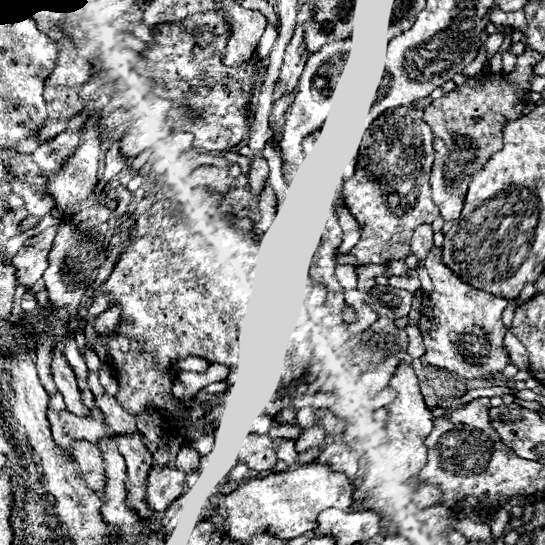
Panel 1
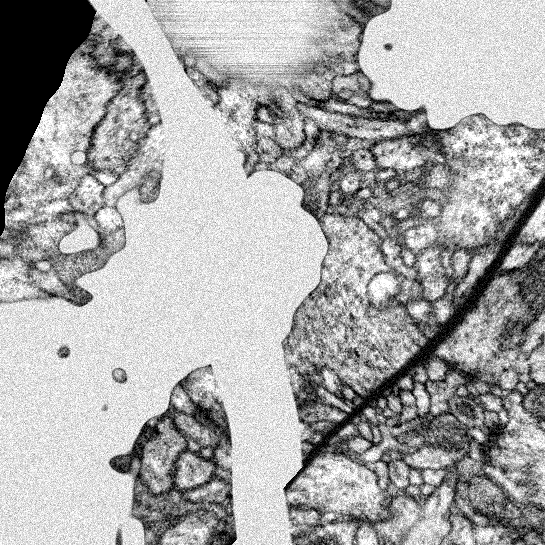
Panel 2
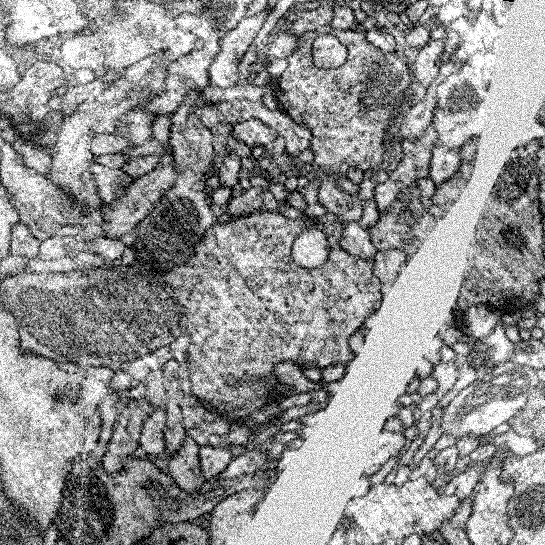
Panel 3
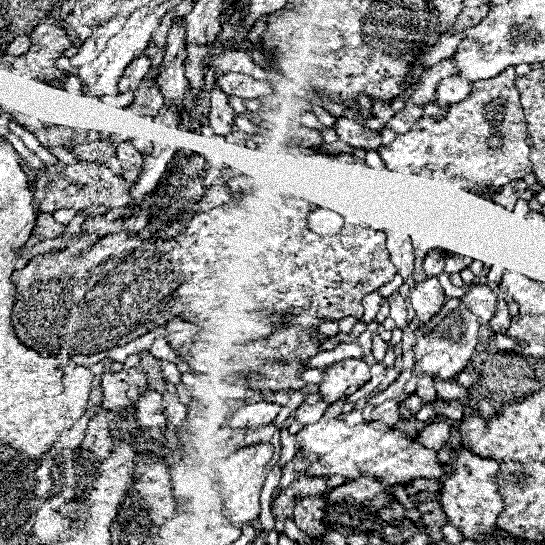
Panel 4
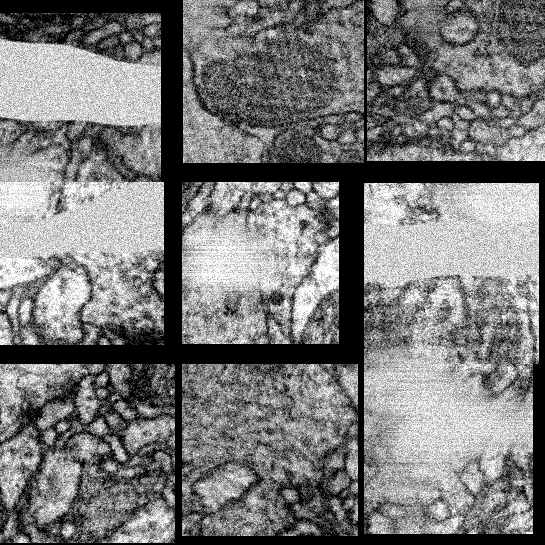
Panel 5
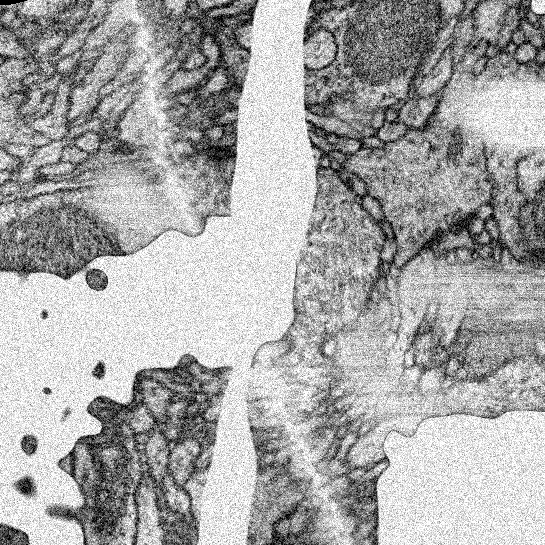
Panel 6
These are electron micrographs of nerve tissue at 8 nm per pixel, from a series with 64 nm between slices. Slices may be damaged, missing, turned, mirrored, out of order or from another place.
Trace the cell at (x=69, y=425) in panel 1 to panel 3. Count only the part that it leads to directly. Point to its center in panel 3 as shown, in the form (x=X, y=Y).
(x=126, y=434)

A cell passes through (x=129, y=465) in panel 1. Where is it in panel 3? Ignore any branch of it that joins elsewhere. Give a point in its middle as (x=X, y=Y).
(x=184, y=468)

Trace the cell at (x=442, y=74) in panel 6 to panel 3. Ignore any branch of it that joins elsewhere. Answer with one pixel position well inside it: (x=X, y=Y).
(x=445, y=161)

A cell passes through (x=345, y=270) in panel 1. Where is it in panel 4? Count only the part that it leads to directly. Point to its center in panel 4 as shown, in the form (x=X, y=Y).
(x=434, y=265)

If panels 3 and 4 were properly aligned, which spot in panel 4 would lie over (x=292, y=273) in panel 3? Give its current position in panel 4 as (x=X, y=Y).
(x=302, y=237)

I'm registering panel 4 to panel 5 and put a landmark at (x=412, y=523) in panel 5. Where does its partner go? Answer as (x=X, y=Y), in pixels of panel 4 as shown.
(x=91, y=180)

